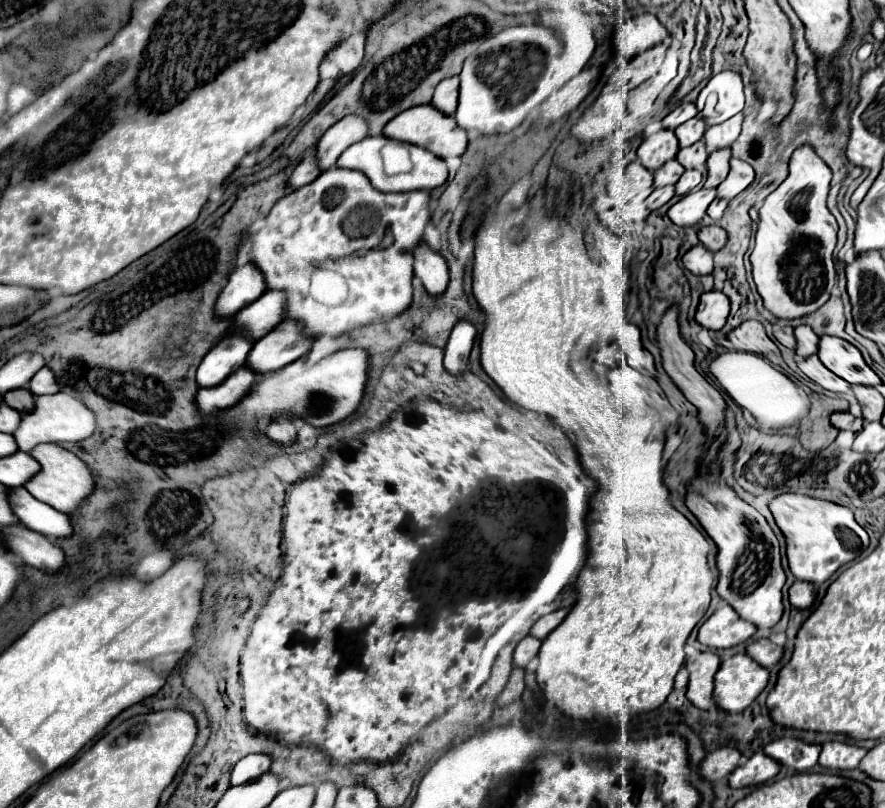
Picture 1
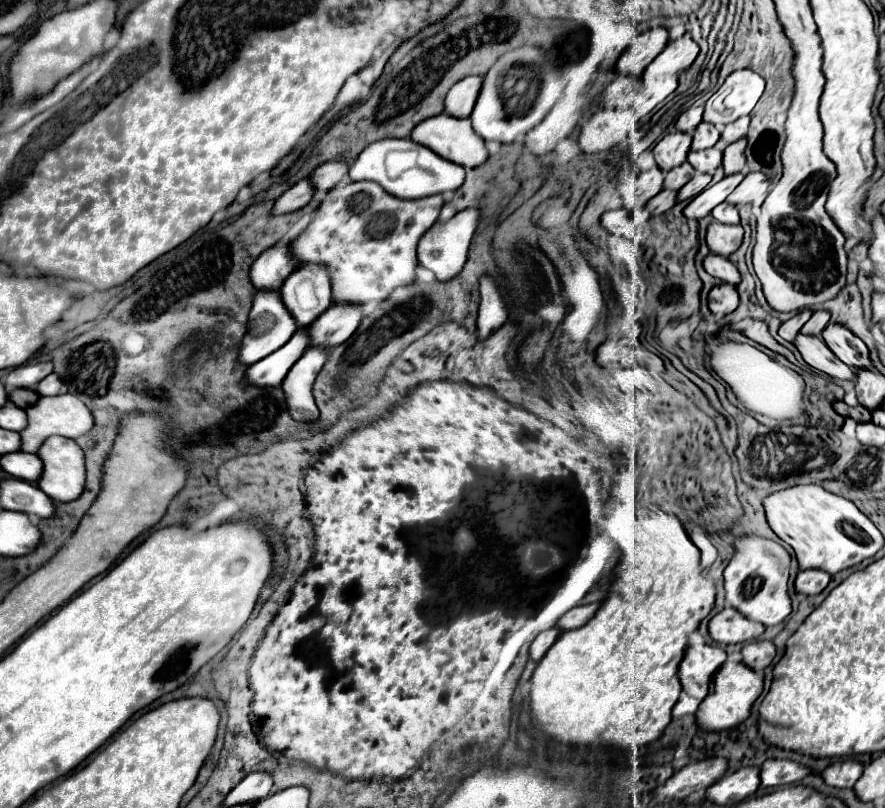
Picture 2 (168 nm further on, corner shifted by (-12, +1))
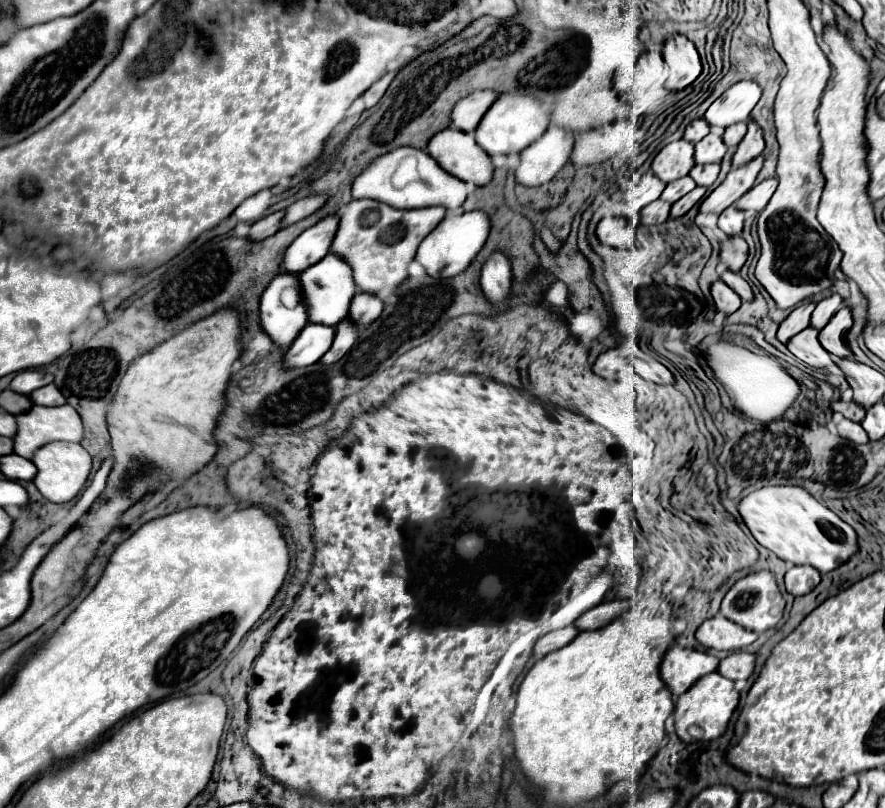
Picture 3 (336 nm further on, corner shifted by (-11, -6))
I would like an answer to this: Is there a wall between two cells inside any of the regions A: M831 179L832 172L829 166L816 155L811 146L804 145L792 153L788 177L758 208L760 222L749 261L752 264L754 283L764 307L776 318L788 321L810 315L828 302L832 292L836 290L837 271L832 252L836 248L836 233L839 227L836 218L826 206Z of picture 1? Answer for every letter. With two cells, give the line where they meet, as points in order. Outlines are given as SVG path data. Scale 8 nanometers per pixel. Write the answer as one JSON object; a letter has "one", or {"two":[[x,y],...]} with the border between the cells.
{"A":"one"}

